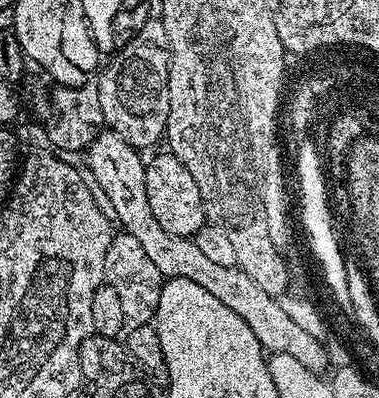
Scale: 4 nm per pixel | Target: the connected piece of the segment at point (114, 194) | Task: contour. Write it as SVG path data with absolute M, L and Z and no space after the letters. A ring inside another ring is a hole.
M100 131L92 144L86 150L88 156L87 172L92 172L91 180L100 188L112 204L111 212L115 220L120 220L119 228L125 233L134 235L138 243L146 251L146 256L154 262L154 267L165 279L177 277L178 279L190 279L190 283L198 283L198 287L206 287L214 299L226 303L250 331L254 331L254 339L269 354L286 352L298 359L299 363L308 367L316 374L323 374L328 365L328 353L324 350L324 341L319 337L310 335L303 327L298 327L290 315L286 315L283 304L273 294L262 291L250 275L246 275L236 267L222 267L213 263L202 255L202 250L196 246L195 240L190 237L175 237L170 231L162 231L158 219L150 211L150 202L146 199L146 161L141 150L134 148L126 139L111 131Z

